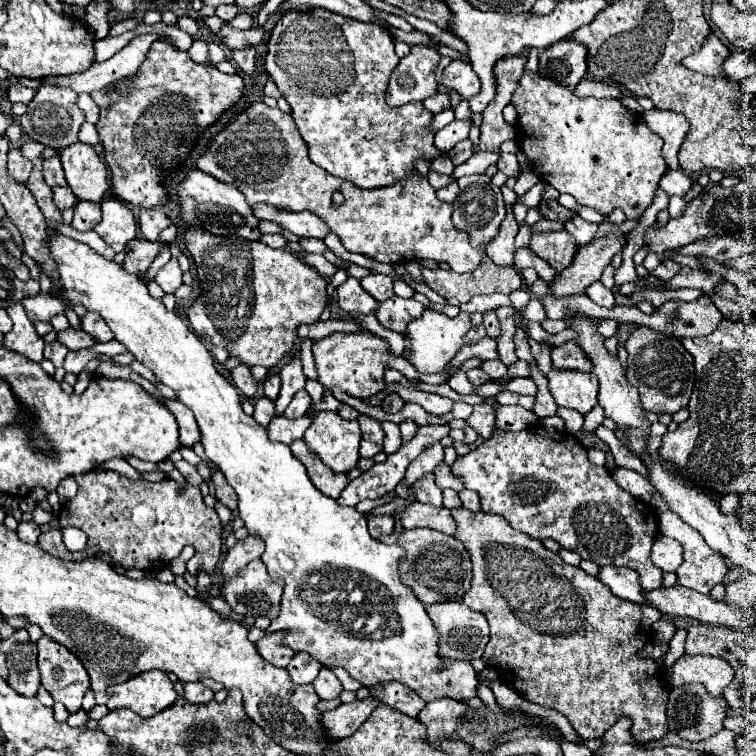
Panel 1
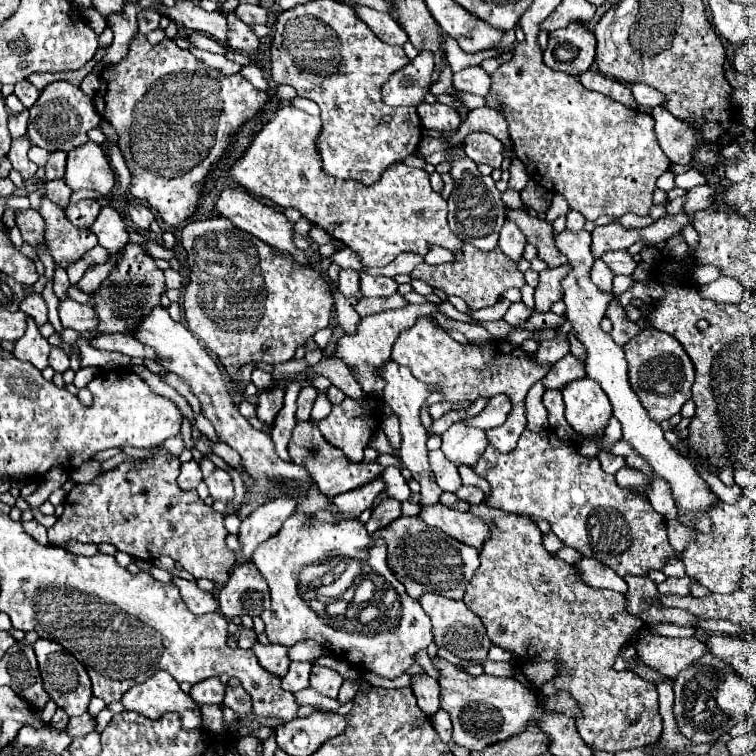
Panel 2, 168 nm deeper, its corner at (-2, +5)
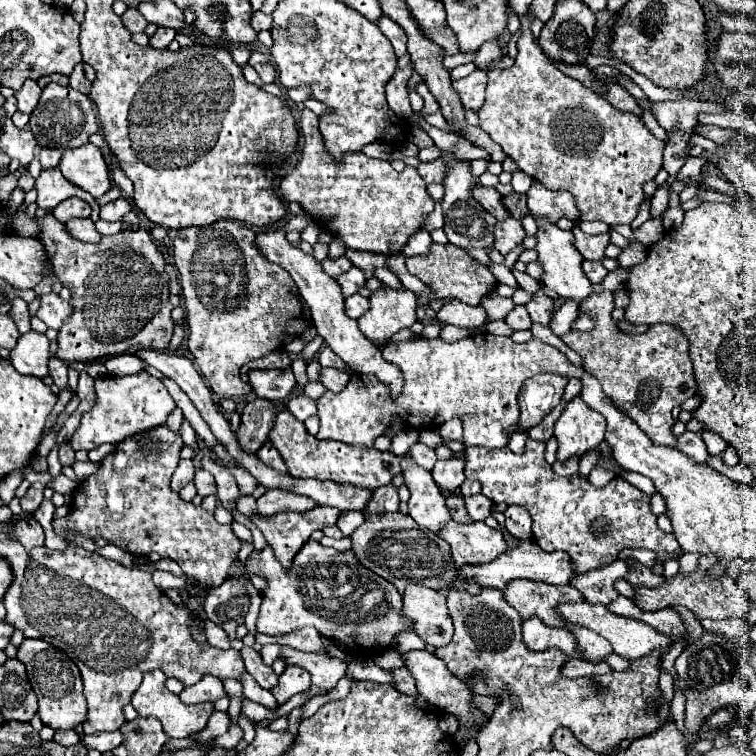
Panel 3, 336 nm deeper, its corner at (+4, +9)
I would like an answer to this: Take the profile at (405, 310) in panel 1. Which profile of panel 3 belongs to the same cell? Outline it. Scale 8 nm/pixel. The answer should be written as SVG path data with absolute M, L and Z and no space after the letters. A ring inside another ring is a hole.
M353 294L345 300L345 310L347 310L349 318L357 320L361 314L365 314L369 310L369 298L361 296L361 294Z

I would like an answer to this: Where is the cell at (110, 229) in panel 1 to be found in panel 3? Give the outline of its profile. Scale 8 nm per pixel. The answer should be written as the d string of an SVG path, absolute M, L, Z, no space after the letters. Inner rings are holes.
M85 218L85 220L69 220L67 222L67 230L75 236L75 238L79 238L79 240L83 240L83 242L93 242L93 244L97 244L97 242L101 242L101 234L97 232L97 228L95 228L95 222L91 220L91 218Z

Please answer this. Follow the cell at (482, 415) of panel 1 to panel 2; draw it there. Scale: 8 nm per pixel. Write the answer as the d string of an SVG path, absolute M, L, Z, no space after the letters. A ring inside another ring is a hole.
M455 422L443 434L441 450L455 466L473 468L475 462L481 458L485 446L487 446L487 436L483 430L467 428L463 422Z

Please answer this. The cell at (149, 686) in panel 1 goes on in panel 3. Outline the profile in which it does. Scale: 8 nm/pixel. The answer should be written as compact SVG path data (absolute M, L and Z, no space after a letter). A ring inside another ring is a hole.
M153 670L153 672L145 672L143 674L143 682L141 686L135 690L131 704L133 708L139 712L139 716L153 716L163 724L163 730L169 734L169 738L187 738L193 732L201 732L207 726L207 720L213 712L213 704L205 702L205 704L183 704L179 700L177 694L169 692L165 686L167 676L161 670Z

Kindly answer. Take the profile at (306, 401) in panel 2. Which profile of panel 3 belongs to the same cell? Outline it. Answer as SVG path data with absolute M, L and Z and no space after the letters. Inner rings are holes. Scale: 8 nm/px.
M301 394L301 396L295 396L295 398L289 400L287 410L289 410L297 420L303 422L303 420L307 420L309 416L313 416L313 414L317 412L317 404L315 404L315 400L311 400L311 398L307 398L305 394Z

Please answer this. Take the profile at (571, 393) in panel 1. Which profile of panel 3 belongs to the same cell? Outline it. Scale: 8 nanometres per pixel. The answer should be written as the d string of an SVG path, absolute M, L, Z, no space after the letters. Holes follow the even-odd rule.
M575 396L563 408L561 418L555 422L555 436L559 440L557 460L567 460L569 456L581 456L589 448L599 446L605 434L605 418L589 408L583 398Z

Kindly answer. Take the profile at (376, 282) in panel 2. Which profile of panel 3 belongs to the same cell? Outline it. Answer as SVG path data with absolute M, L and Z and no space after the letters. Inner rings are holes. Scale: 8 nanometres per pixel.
M353 266L349 272L341 274L341 278L337 278L337 282L339 282L341 288L343 288L343 296L351 296L351 294L359 292L361 288L365 288L367 278L365 278L365 274L363 274L361 268Z

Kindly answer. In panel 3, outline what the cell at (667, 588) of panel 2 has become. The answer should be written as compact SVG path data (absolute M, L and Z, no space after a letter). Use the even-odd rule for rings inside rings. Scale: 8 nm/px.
M639 564L637 568L631 568L631 574L629 574L627 582L629 582L631 586L647 586L647 588L657 588L657 586L661 586L661 584L665 582L665 578L663 578L663 576L653 574L647 566Z

